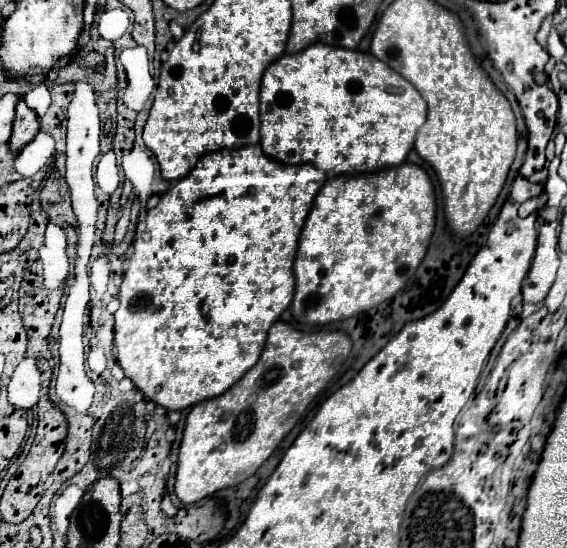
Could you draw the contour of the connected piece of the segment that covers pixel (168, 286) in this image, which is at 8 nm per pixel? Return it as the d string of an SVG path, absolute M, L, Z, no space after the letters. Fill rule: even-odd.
M249 145L245 149L221 149L217 153L205 155L197 163L197 167L189 173L189 177L177 181L161 197L159 205L147 213L147 229L143 234L138 234L135 241L135 255L131 257L129 269L123 275L123 283L119 287L119 309L115 311L115 359L125 371L125 377L133 381L133 385L145 395L147 401L153 401L167 411L181 411L193 407L205 399L223 395L251 369L253 363L257 363L259 353L265 347L269 327L291 305L295 293L295 277L291 273L293 271L291 253L297 251L301 227L325 179L327 179L325 173L321 173L321 169L315 169L313 165L287 167L277 161L269 161L269 157L261 153L259 145Z

